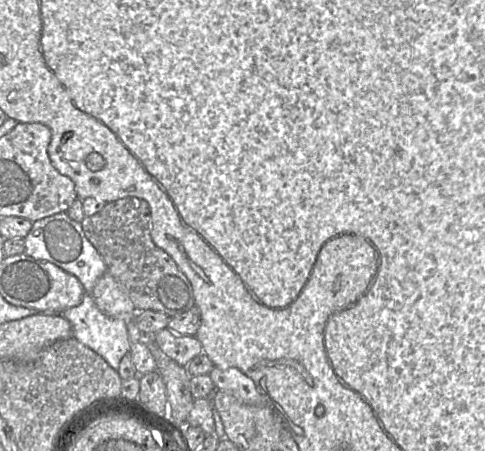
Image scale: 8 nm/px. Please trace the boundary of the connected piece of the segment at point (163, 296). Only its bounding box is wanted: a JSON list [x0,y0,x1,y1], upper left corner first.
[81,197,195,317]

